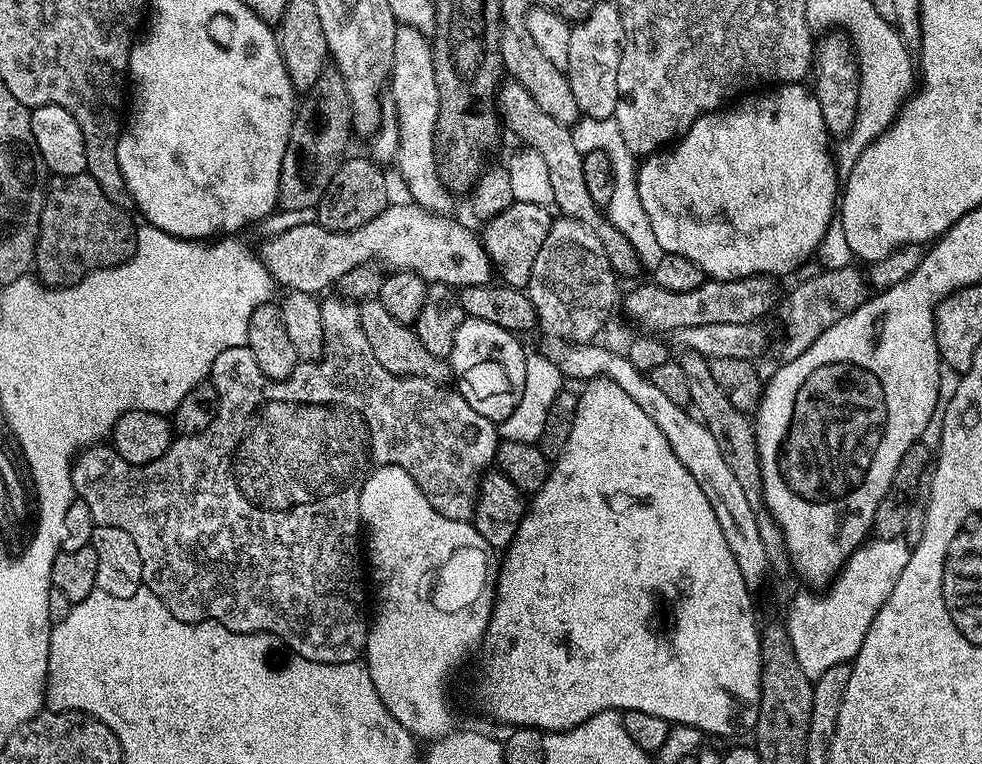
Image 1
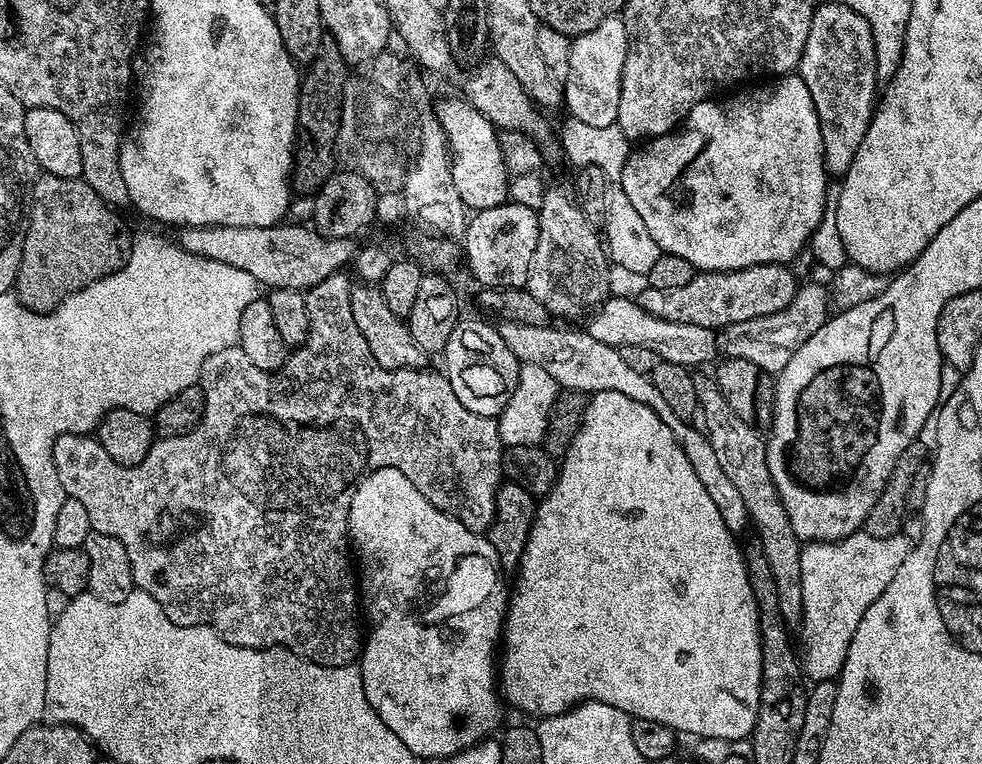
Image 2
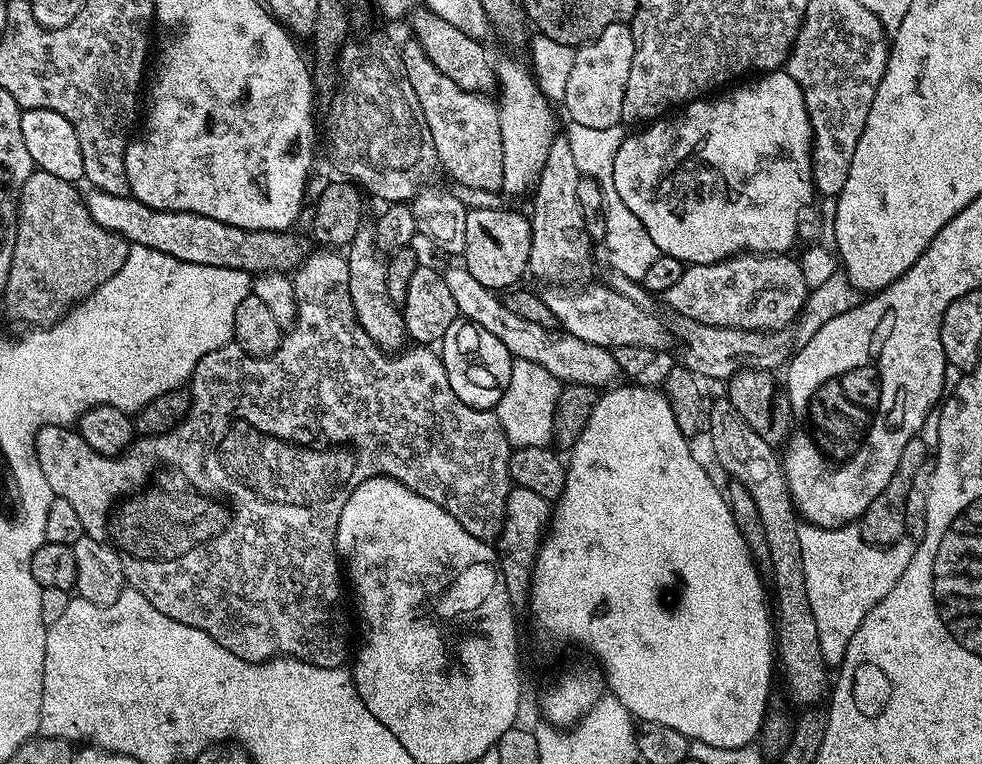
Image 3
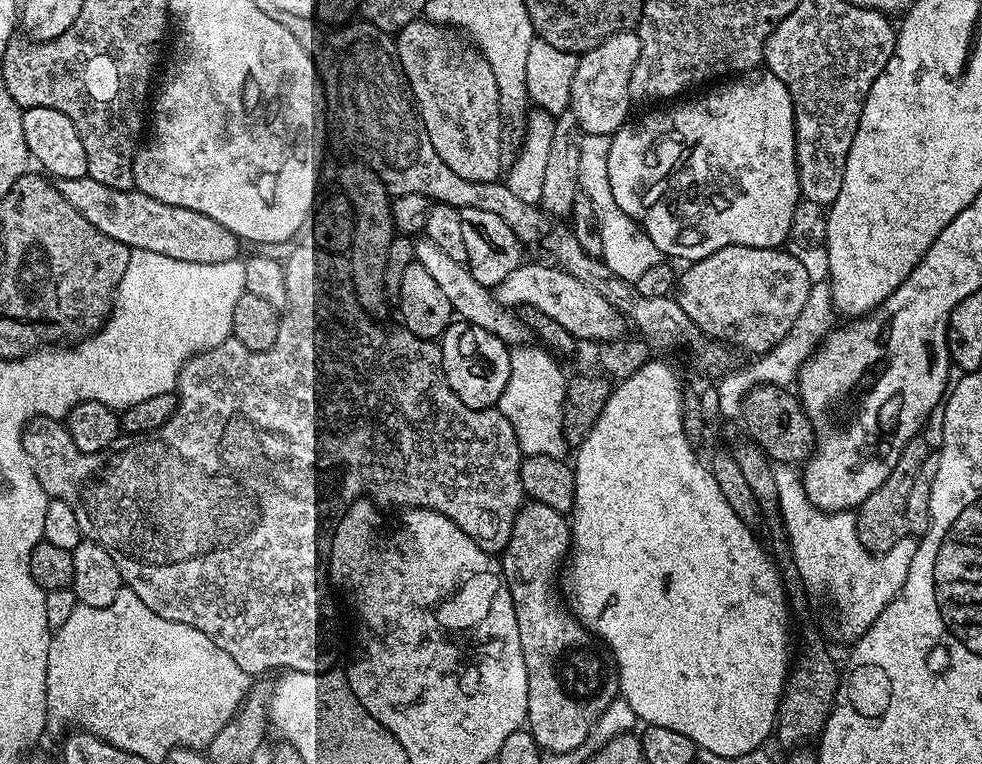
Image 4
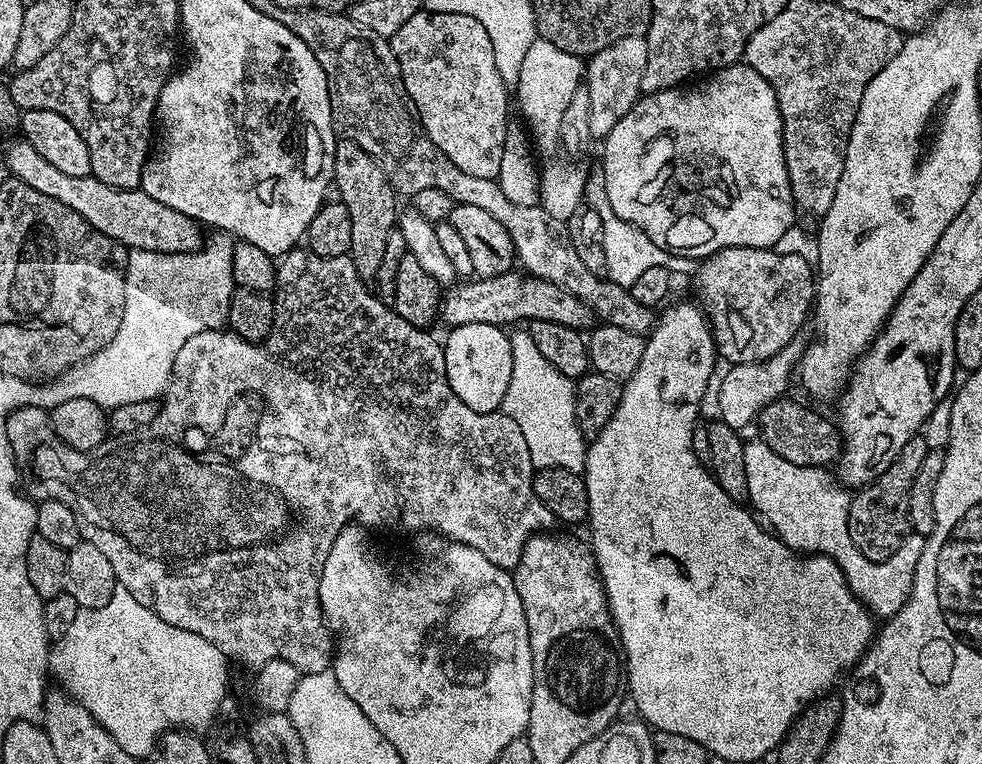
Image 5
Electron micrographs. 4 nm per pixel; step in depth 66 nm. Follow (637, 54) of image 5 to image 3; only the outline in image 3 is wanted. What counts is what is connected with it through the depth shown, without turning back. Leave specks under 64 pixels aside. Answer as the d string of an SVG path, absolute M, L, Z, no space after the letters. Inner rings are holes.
M628 24L606 26L598 38L576 49L574 66L566 78L562 107L568 111L568 120L578 126L606 130L606 126L621 123L622 98L626 81L630 78L630 62L634 62L634 34Z

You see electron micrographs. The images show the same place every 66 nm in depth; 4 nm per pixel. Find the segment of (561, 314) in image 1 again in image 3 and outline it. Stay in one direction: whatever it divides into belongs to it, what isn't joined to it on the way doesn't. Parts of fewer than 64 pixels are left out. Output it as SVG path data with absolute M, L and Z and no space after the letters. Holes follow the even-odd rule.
M556 135L550 144L545 165L534 183L532 196L532 249L528 272L545 280L548 286L576 286L592 264L594 241L584 225L582 206L578 206L578 182L582 179L567 135Z

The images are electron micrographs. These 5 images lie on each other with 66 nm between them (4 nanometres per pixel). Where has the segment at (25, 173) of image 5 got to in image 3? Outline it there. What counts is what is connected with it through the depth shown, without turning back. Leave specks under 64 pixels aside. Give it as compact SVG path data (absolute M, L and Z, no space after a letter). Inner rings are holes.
M89 187L83 193L84 204L90 210L90 216L106 230L118 234L129 245L146 246L162 254L170 254L182 262L198 266L218 266L230 270L242 270L249 274L261 272L295 273L304 263L306 249L298 237L287 232L263 232L246 230L206 218L193 212L175 212L165 208L148 206L131 196L106 194L106 190Z

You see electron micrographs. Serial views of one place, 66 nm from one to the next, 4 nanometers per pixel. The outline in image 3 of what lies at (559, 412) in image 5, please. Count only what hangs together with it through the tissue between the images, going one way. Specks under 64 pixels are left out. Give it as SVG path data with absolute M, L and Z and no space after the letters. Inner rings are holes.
M513 359L510 370L510 386L502 394L494 409L498 422L502 422L502 430L506 434L513 449L526 446L549 447L552 444L554 430L554 406L558 406L558 394L561 381L544 370L538 362Z

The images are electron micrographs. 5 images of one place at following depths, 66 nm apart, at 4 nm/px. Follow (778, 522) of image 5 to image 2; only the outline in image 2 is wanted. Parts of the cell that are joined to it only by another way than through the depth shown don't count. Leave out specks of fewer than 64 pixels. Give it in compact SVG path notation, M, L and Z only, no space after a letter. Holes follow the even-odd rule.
M863 530L835 542L808 542L800 549L802 562L802 604L804 619L799 625L802 648L802 672L809 681L833 680L850 650L854 630L862 622L862 614L890 586L890 578L898 574L898 566L912 553L913 541L903 534L890 538L874 538Z

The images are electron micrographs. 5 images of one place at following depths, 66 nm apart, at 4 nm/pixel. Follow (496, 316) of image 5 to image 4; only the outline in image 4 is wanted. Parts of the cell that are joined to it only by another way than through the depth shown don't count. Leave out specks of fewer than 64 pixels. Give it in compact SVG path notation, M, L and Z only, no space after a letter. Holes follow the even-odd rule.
M521 262L494 289L496 301L509 310L534 307L568 330L577 342L619 340L625 335L625 316L602 298L595 288L574 278L563 268L548 264ZM549 264L549 265L548 265Z

